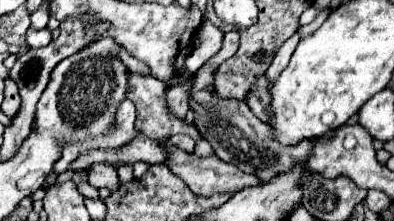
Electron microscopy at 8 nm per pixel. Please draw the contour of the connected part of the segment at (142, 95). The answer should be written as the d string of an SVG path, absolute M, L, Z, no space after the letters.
M127 70L127 98L135 104L137 108L137 120L135 120L135 130L151 140L157 140L157 142L165 142L169 140L173 134L189 134L189 136L195 136L197 140L197 146L195 146L195 154L197 156L211 156L211 146L207 144L207 140L201 140L199 132L195 132L195 126L193 124L185 124L183 120L175 120L169 112L167 112L167 106L165 106L165 84L153 76L145 76L145 74L139 74L139 72L131 72Z

